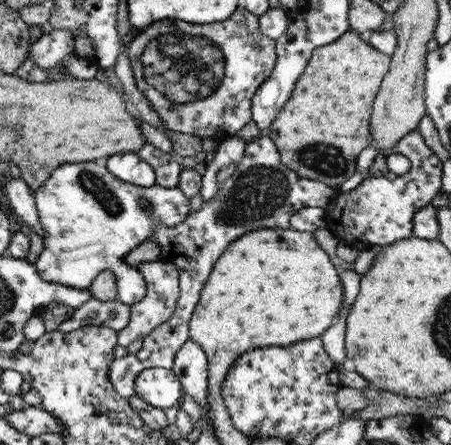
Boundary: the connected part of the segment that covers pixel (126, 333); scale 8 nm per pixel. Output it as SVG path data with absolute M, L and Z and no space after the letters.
M173 261L142 262L135 268L145 278L148 294L145 295L145 299L131 306L130 323L120 331L119 345L122 347L128 347L136 339L145 339L154 328L168 321L170 316L176 312L177 301L180 299L179 270Z

